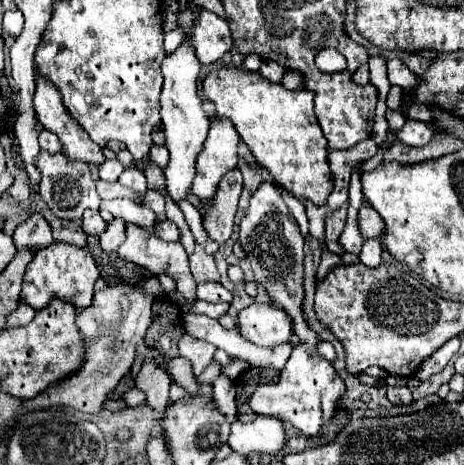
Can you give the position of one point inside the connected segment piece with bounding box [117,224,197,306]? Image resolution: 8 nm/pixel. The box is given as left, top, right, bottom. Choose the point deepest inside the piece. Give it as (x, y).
(142, 247)

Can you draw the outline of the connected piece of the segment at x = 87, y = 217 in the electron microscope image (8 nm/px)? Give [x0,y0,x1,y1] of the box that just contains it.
[83,210,107,236]

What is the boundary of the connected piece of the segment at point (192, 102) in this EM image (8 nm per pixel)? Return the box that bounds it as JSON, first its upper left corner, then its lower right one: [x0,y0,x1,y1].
[161,44,209,202]

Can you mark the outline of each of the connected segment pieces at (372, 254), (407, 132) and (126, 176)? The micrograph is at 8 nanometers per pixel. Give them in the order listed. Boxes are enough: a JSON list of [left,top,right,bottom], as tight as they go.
[[359,240,383,268],[395,120,433,148],[119,166,147,196]]

